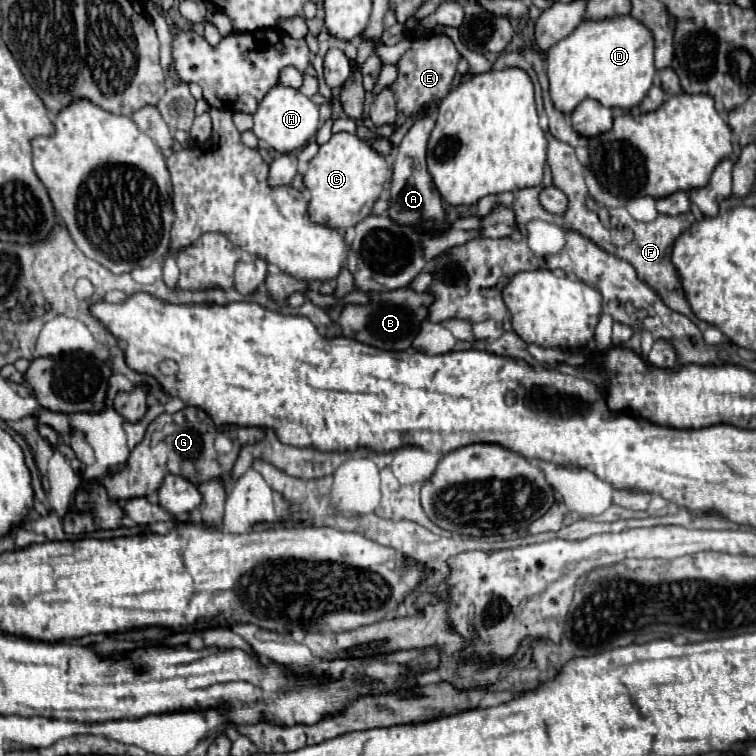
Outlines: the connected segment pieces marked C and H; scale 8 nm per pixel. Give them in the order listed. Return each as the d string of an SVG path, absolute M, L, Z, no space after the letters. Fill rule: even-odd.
M343 131L333 133L327 143L319 145L317 155L309 161L309 171L303 177L309 193L309 215L315 223L345 231L371 213L387 179L389 163L369 141Z
M275 85L259 103L257 111L253 113L253 119L255 119L253 133L261 141L265 141L277 153L291 153L291 151L303 149L309 143L309 139L317 133L319 107L309 97L301 95L297 89Z

